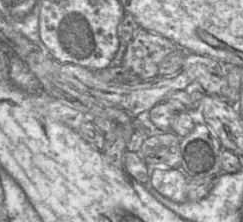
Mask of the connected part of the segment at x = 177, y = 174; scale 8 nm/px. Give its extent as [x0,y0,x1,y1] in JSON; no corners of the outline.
[150,167,188,203]

